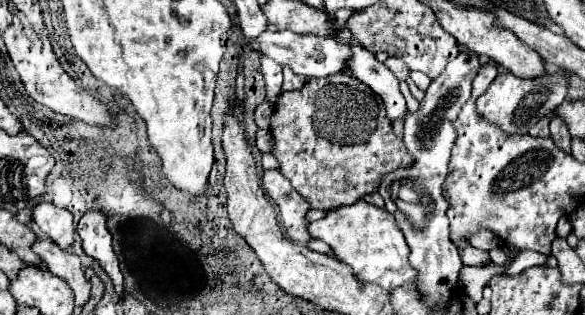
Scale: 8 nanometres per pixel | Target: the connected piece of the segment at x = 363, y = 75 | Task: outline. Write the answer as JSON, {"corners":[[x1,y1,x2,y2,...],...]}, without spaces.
{"corners":[[352,43,350,51,354,51,354,55,350,55,348,71,382,97,390,121,402,119,406,115,406,101,398,89,398,79,364,47]]}

